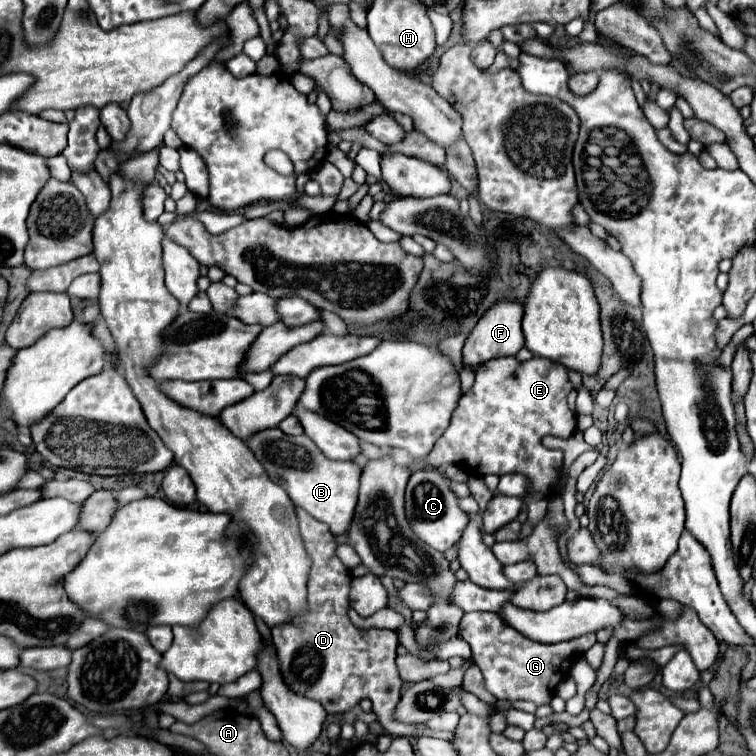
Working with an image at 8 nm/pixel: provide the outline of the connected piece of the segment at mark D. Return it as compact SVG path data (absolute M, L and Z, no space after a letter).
M295 508L295 512L299 518L303 544L313 560L313 566L307 586L309 614L297 618L291 624L283 624L271 630L283 682L295 694L321 702L329 714L343 714L355 708L363 698L369 698L373 702L377 720L389 734L417 736L419 726L399 724L393 720L393 710L401 698L403 686L403 680L399 678L395 666L399 634L395 630L359 630L351 624L347 616L351 572L335 554L337 542L329 534L329 528L325 524L321 524L301 508Z

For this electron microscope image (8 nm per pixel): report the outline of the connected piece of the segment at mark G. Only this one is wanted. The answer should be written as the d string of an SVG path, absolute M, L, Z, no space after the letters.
M467 612L467 614L463 614L459 628L461 628L459 636L463 636L465 642L471 646L473 660L481 668L483 678L485 678L485 686L487 686L489 692L499 700L531 700L537 706L549 704L557 684L565 678L567 670L571 670L573 662L597 642L595 634L585 634L581 638L573 638L573 640L567 640L567 642L539 644L539 642L533 642L533 640L525 638L517 630L513 630L499 614L491 614L491 612Z

